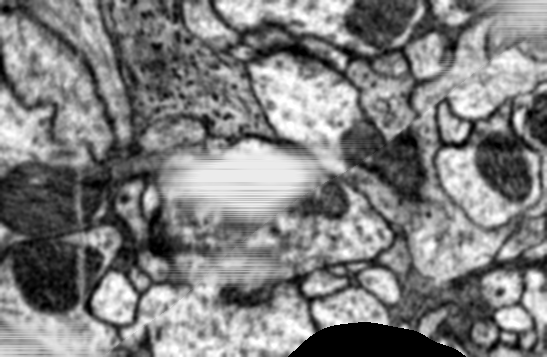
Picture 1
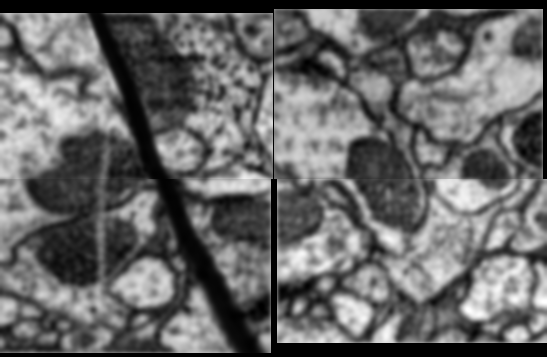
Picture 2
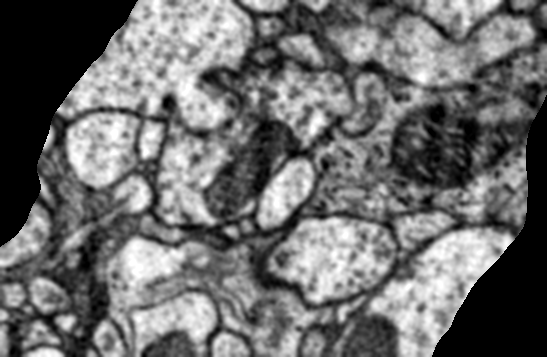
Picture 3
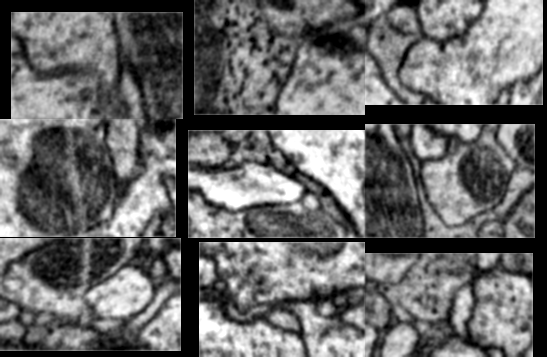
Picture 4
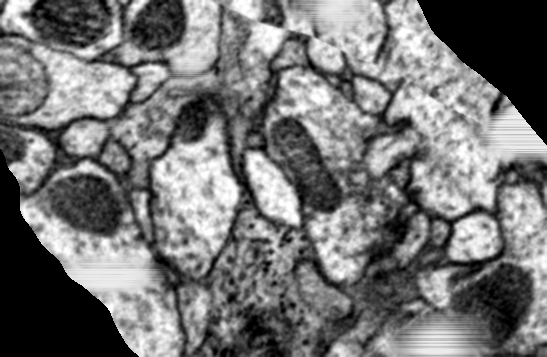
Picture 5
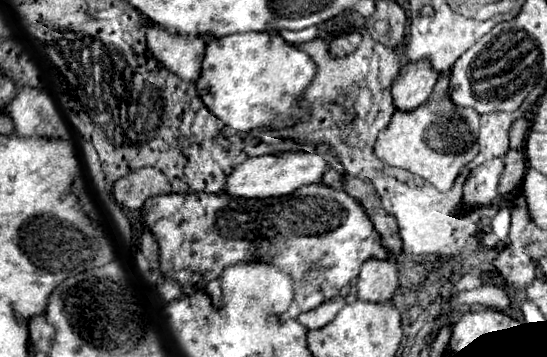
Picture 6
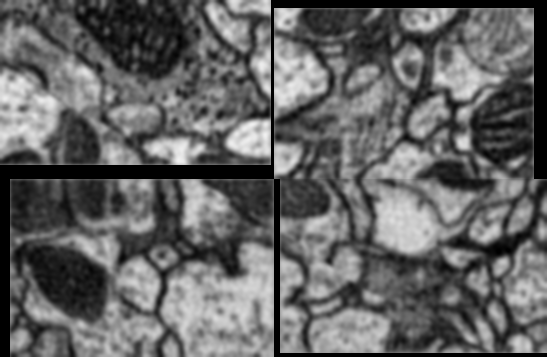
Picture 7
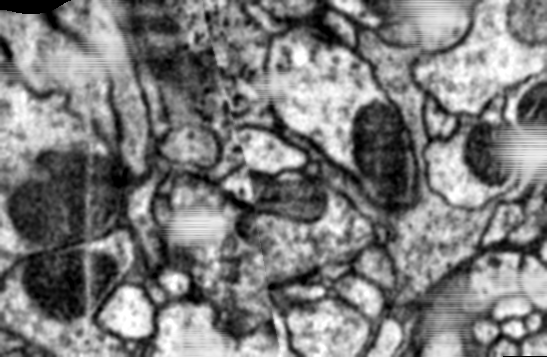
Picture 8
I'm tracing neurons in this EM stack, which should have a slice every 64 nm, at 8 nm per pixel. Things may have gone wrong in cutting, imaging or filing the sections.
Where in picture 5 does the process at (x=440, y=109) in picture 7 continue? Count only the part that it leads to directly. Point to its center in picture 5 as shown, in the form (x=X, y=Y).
(x=153, y=75)

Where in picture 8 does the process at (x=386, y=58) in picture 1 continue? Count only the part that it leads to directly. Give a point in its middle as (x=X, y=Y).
(x=405, y=33)

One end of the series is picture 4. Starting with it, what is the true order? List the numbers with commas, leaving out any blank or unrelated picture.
4, 2, 8, 1, 5, 3, 6, 7

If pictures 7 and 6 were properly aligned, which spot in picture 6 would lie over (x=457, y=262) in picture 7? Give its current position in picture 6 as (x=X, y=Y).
(x=486, y=241)

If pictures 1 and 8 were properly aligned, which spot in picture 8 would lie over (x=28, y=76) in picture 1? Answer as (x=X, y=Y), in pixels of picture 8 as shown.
(x=38, y=75)

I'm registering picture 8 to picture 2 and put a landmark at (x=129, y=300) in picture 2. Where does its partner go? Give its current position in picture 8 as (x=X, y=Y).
(x=113, y=333)

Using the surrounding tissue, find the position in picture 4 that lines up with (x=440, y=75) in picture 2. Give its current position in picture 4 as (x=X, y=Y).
(x=453, y=39)

